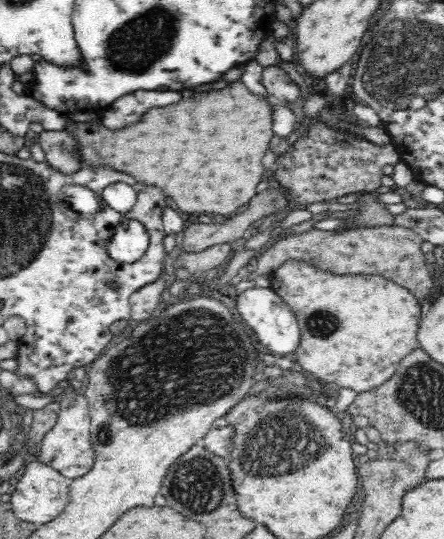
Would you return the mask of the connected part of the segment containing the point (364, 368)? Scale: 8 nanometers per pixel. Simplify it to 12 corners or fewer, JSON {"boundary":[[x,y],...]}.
{"boundary":[[289,259],[297,368],[363,393],[420,347],[424,309],[381,275]]}

